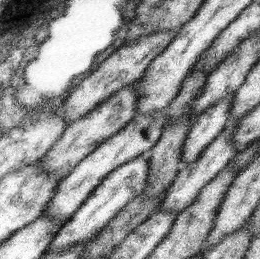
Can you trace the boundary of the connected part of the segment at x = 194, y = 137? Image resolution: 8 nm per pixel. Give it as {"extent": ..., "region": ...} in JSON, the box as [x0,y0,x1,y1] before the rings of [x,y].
{"extent":[181,95,232,163],"region":[[[228,95],[196,118],[182,147],[181,159],[185,163],[195,161],[203,153],[203,150],[225,130],[227,121],[229,121],[231,102],[232,95]]]}

